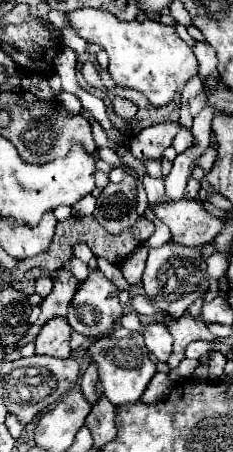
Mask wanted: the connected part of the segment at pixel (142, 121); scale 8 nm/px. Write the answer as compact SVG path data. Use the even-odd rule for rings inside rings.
M92 62L96 65L100 76L104 82L104 86L108 88L110 94L114 96L120 96L120 98L128 98L132 100L136 106L138 106L138 112L136 116L130 120L130 122L124 122L124 120L114 120L116 122L116 128L126 134L126 136L134 136L138 134L140 130L148 128L148 126L154 126L154 124L160 124L164 120L178 120L178 102L174 102L174 106L166 106L166 108L156 108L150 106L150 102L146 102L144 94L138 94L136 90L124 90L120 86L116 86L112 80L107 69L102 68L97 62Z

